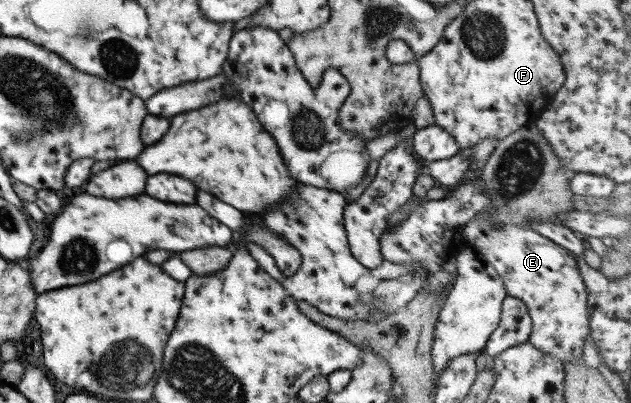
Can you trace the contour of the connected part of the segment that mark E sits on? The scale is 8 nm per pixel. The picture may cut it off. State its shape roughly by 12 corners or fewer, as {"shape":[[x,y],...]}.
{"shape":[[478,215],[461,230],[562,365],[590,331],[573,254]]}

